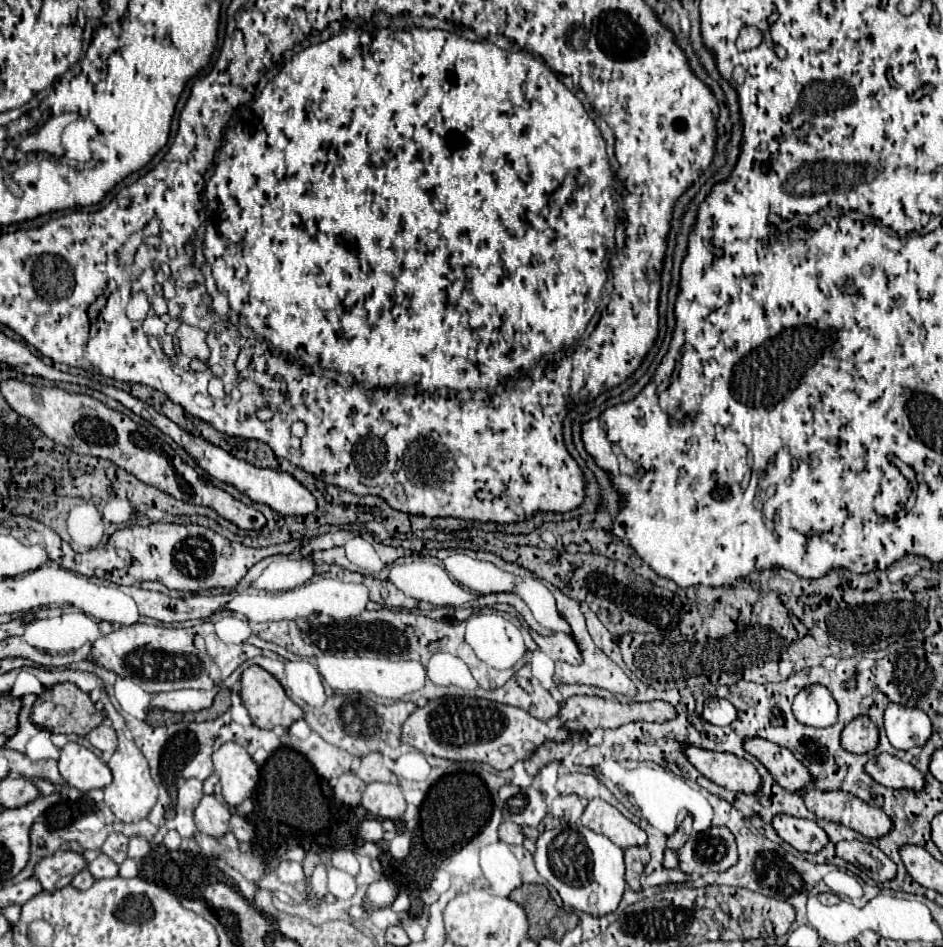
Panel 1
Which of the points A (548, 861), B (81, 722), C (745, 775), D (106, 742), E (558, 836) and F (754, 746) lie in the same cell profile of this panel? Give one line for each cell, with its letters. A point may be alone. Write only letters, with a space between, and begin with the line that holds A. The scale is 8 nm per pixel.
A E
B
C
D
F

